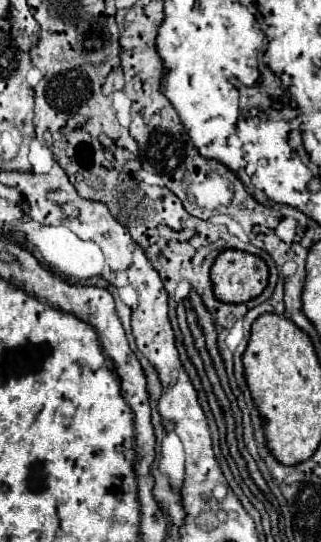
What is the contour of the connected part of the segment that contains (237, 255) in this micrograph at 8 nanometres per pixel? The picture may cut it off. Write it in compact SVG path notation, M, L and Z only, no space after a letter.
M226 249L210 271L214 295L224 303L246 303L258 297L268 285L266 263L250 253Z

